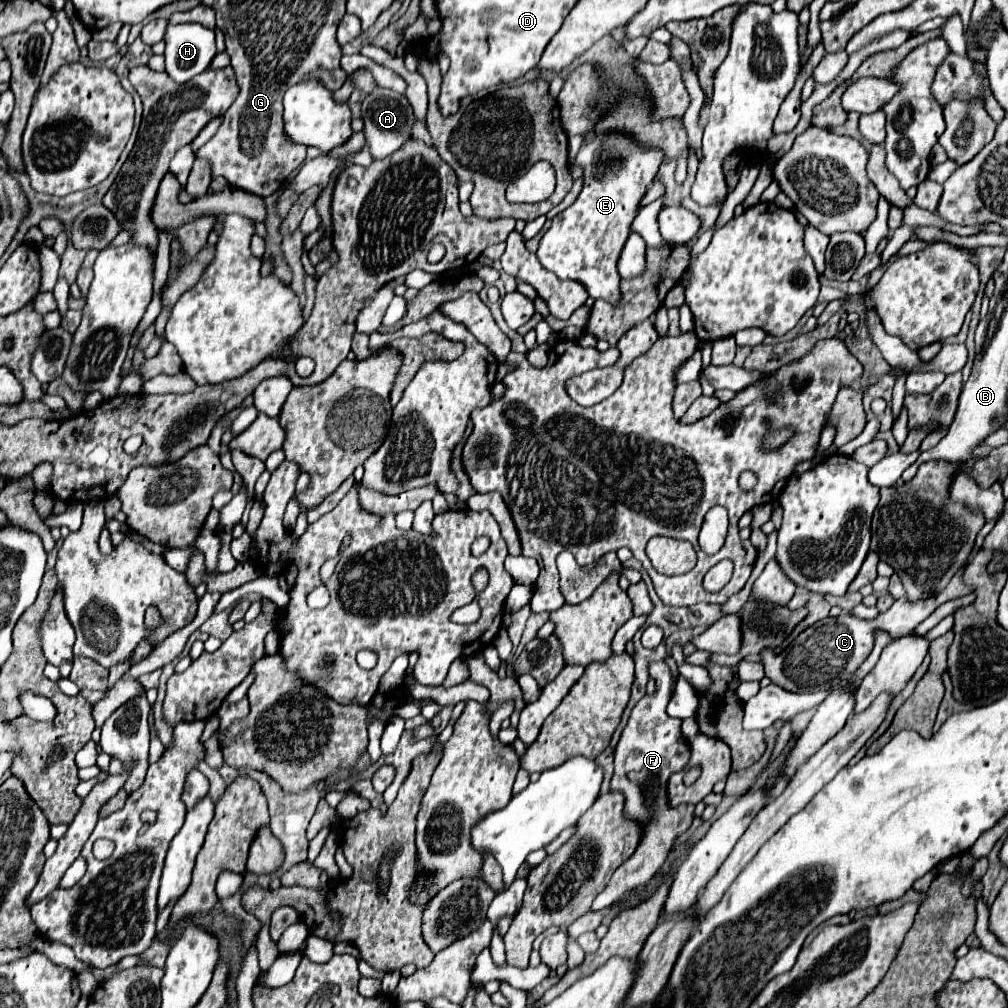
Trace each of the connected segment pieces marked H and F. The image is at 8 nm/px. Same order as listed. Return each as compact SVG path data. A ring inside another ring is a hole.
M169 24L165 32L165 66L175 82L205 72L215 56L215 30L201 24Z
M665 662L651 664L649 674L657 682L657 690L653 696L641 698L631 710L629 722L615 748L615 772L611 778L611 792L621 792L625 796L623 816L627 820L633 820L635 824L641 824L641 844L637 846L633 856L613 872L605 890L593 900L591 910L603 910L609 904L617 902L625 892L645 886L661 870L677 836L683 834L693 822L695 806L681 804L673 808L667 796L669 776L673 772L685 770L691 756L689 742L681 734L681 720L671 718L665 710L673 698L673 674Z

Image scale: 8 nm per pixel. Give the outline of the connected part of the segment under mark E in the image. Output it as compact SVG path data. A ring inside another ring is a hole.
M589 132L583 136L583 146L575 156L575 166L583 170L583 188L579 198L561 214L553 218L551 228L543 234L537 250L539 262L561 280L579 280L595 300L609 300L617 304L621 300L621 276L617 262L621 250L629 238L629 224L639 212L639 202L647 192L647 186L655 180L657 170L663 162L663 152L657 146L645 146L637 140L609 136L607 132ZM601 152L609 152L611 160L621 160L609 174L597 174L597 160Z

